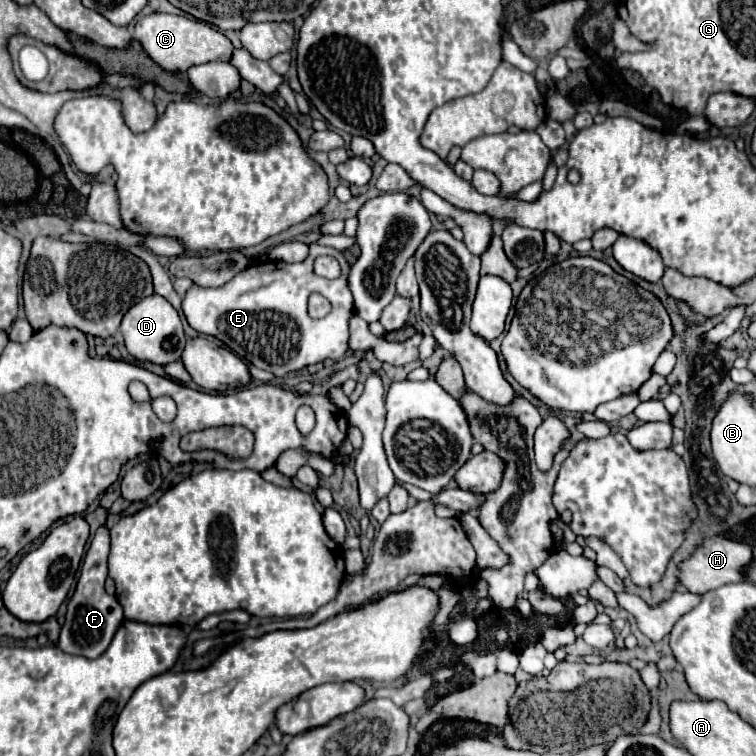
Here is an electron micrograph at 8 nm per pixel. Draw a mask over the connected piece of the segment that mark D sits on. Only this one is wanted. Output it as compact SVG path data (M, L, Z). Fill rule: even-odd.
M156 293L150 297L144 297L142 301L138 301L138 305L132 305L126 311L126 317L120 323L120 331L124 337L126 349L134 359L150 361L150 363L158 363L158 365L178 361L182 355L182 349L184 349L184 343L186 343L186 335L184 335L178 311L164 297L158 297ZM164 341L170 341L174 347L164 349Z

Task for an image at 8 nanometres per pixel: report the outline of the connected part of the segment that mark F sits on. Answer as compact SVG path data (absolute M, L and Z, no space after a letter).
M102 525L94 533L94 539L92 539L90 549L86 551L86 557L82 563L82 571L80 571L80 579L76 583L74 595L70 597L70 601L66 605L66 621L62 625L60 639L58 639L58 647L64 653L82 655L88 659L100 657L108 649L116 629L124 621L122 607L120 607L118 599L104 591L104 581L108 575L108 569L106 569L108 551L110 551L110 531L106 525Z

